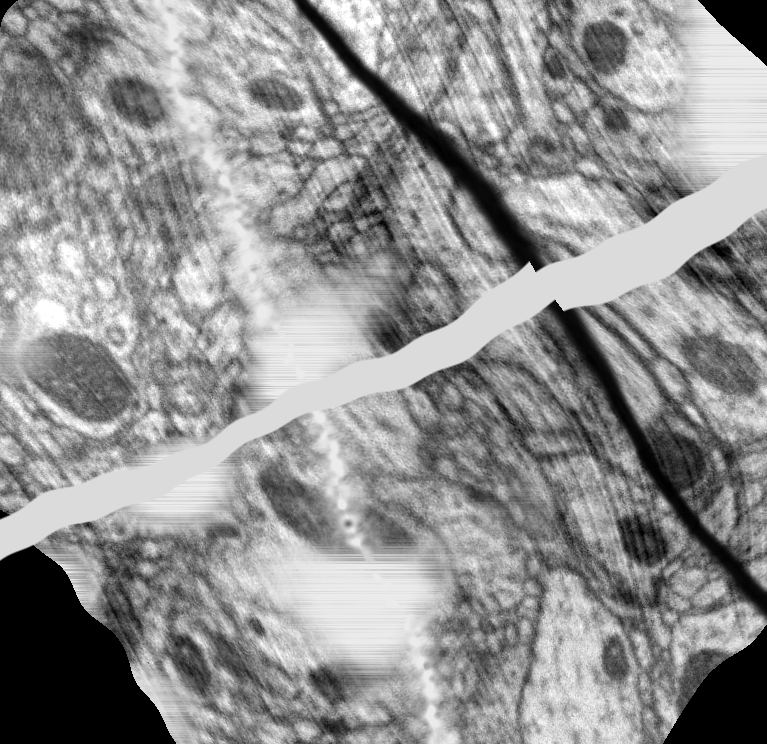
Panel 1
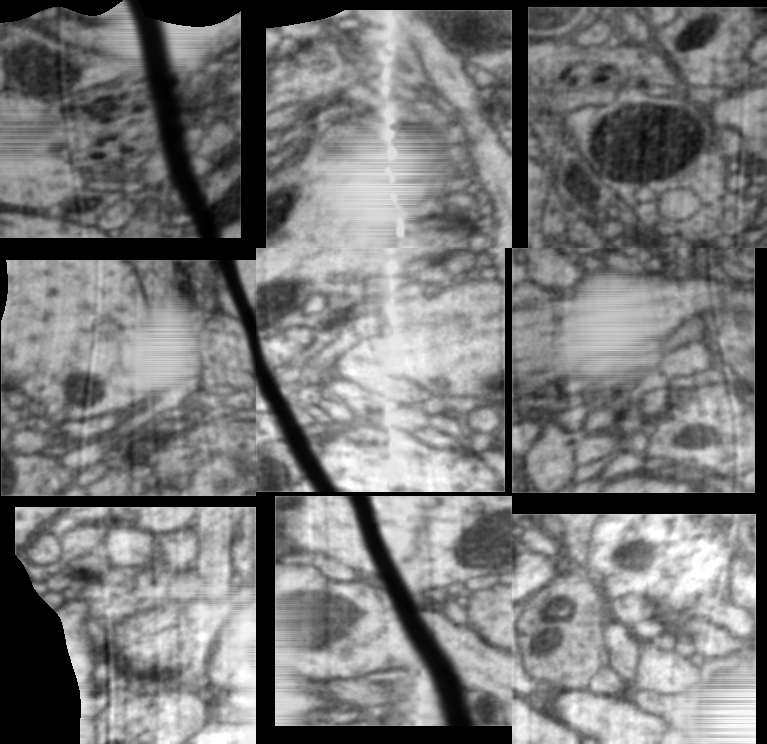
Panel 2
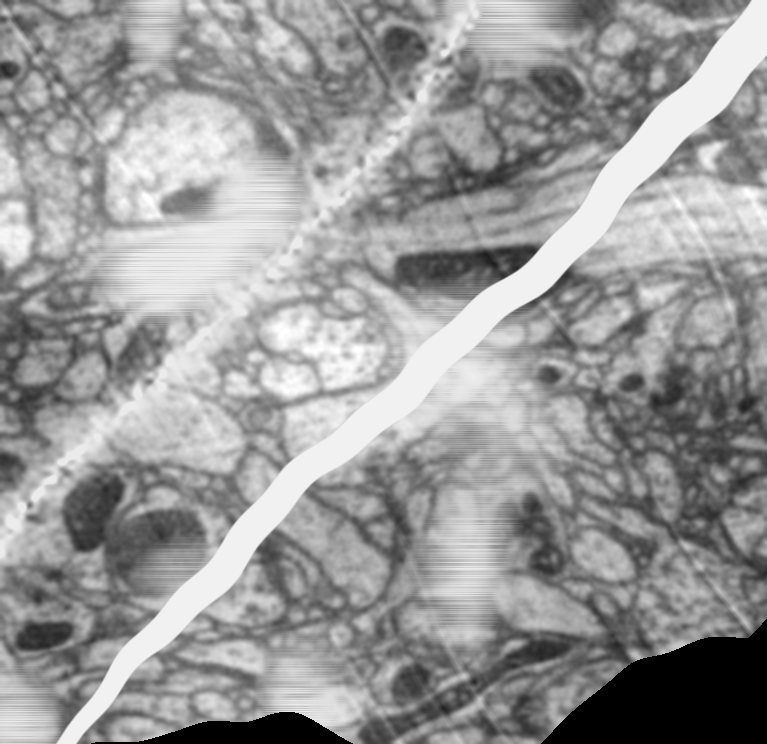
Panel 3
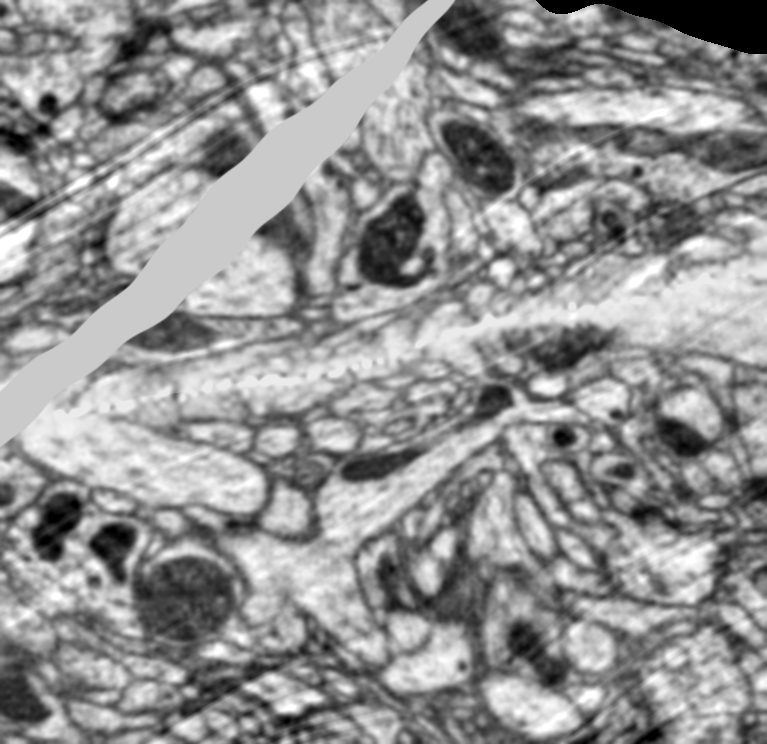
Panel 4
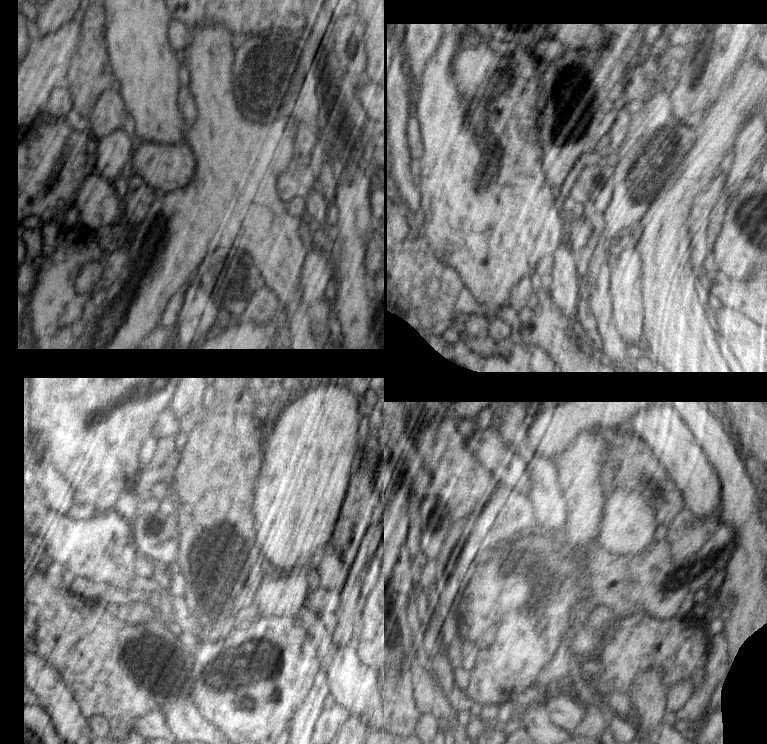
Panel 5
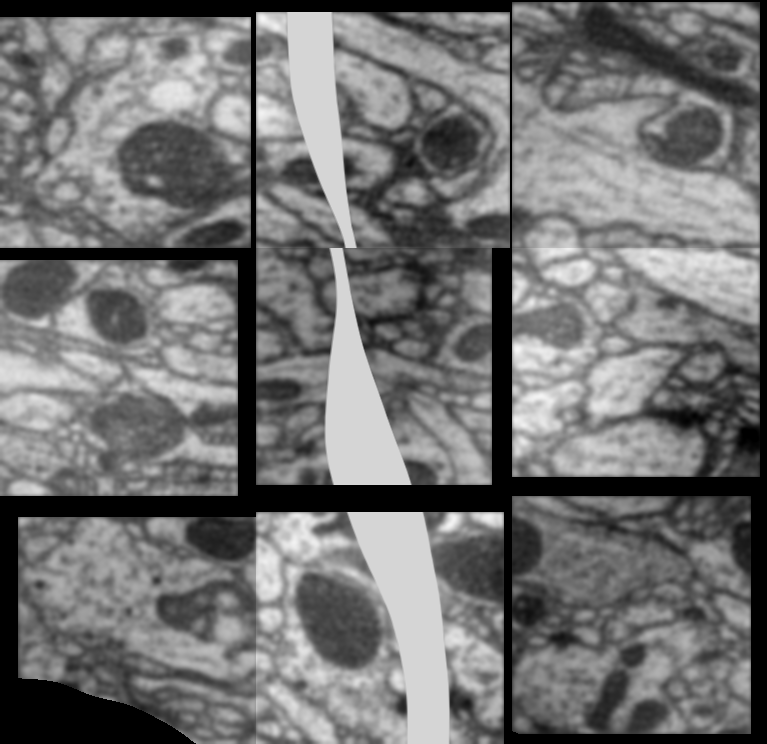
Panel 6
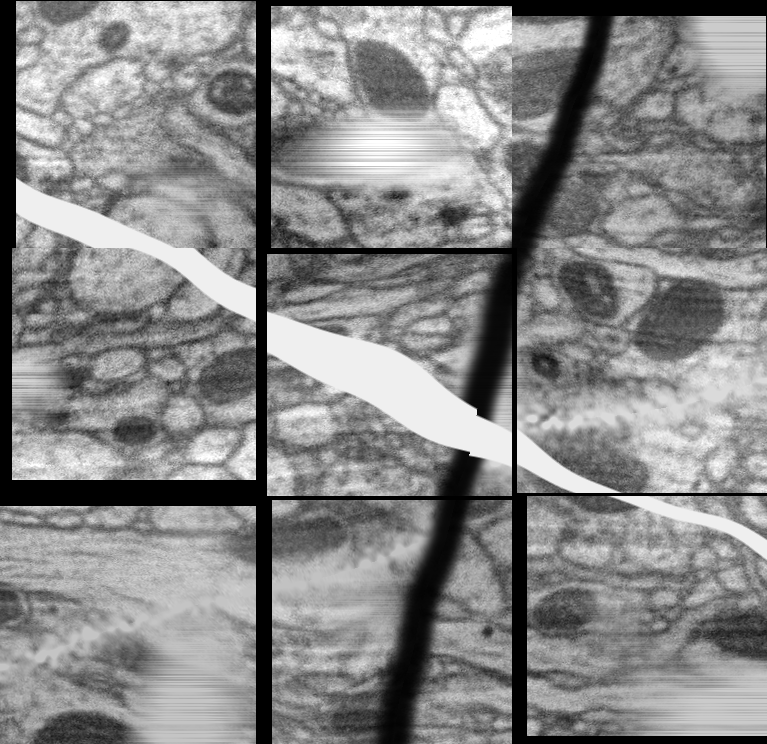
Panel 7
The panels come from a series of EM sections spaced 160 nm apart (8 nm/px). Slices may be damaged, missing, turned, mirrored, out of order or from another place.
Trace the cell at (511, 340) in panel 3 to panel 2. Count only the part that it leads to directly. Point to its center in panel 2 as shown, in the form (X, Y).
(520, 439)

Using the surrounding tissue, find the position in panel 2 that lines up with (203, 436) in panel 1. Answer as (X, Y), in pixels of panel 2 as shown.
(501, 204)

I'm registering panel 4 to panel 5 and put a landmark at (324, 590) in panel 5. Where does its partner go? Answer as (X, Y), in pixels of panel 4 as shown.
(295, 321)

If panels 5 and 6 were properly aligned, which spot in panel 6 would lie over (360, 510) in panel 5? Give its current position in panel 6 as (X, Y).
(576, 407)

